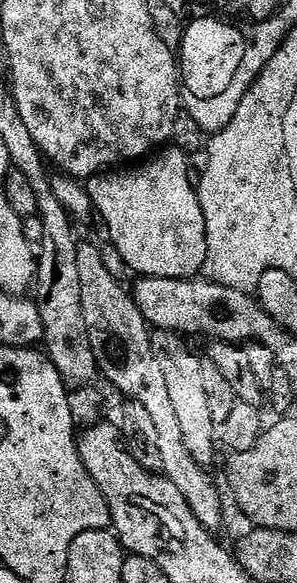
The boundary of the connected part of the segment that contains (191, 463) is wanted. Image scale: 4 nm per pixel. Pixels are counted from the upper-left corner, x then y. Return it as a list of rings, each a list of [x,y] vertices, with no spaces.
[[[82,241],[77,252],[77,267],[80,271],[81,300],[84,307],[85,324],[93,345],[95,360],[100,373],[121,393],[135,400],[147,414],[155,432],[153,442],[161,457],[162,473],[181,491],[194,517],[203,528],[217,532],[223,524],[223,500],[213,482],[207,476],[204,465],[197,463],[185,447],[178,424],[177,414],[170,403],[165,378],[154,359],[151,342],[151,327],[135,303],[134,295],[125,284],[113,277],[105,266],[101,248]]]

